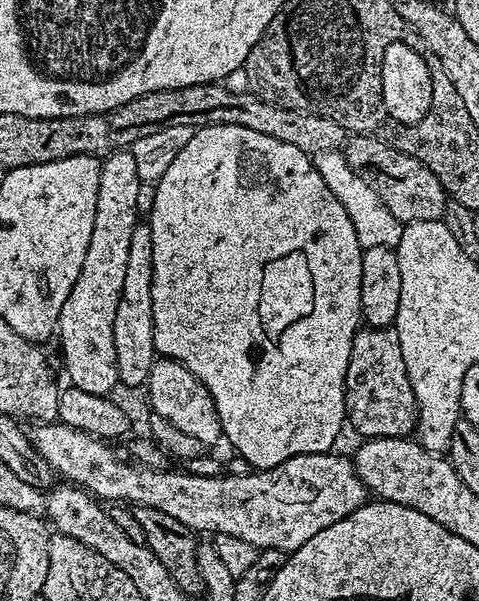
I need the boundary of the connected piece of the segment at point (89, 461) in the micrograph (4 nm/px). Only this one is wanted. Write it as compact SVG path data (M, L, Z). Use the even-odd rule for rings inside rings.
M39 424L34 430L35 448L54 473L70 485L87 491L92 498L107 504L157 508L157 512L165 512L173 516L173 520L181 520L181 524L193 531L208 530L211 536L237 536L237 540L253 544L260 552L290 552L301 548L305 540L317 536L317 532L329 528L329 524L345 520L369 498L367 485L359 479L354 461L350 457L342 458L336 452L302 454L268 470L252 469L247 472L251 474L224 473L210 478L186 472L173 474L165 468L122 462L107 447L110 445L106 441L77 428Z

